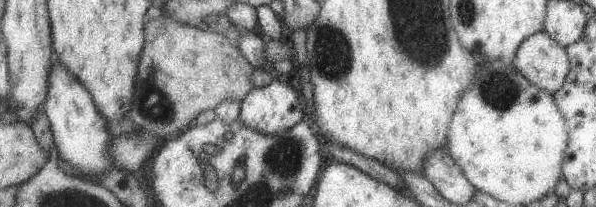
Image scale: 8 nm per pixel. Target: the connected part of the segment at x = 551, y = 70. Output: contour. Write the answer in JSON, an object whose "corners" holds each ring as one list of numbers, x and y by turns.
{"corners":[[545,31,522,41,513,64,530,83,552,95,564,85,570,71,566,48]]}

